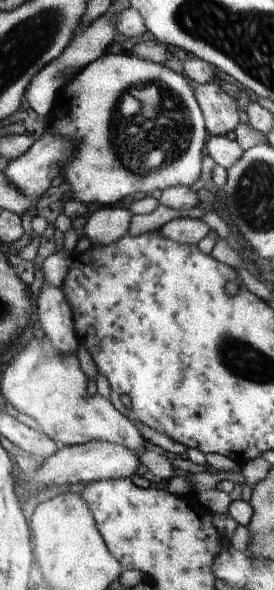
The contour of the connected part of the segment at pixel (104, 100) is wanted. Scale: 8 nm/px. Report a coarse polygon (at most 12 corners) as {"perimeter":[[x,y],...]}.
{"perimeter":[[108,53],[56,91],[65,199],[119,206],[202,176],[189,81]]}

